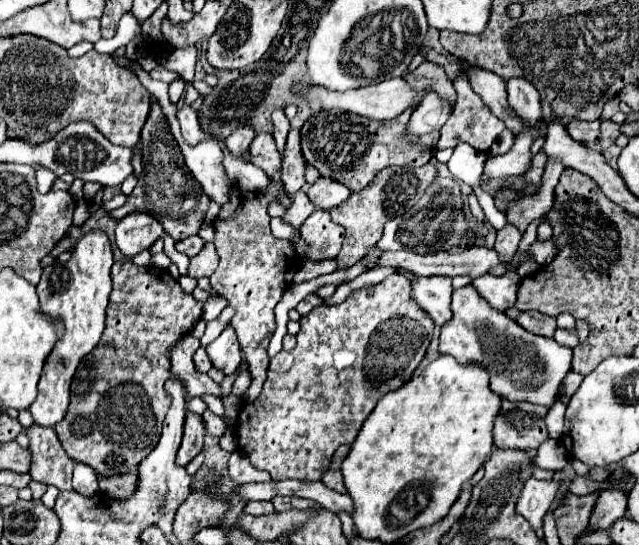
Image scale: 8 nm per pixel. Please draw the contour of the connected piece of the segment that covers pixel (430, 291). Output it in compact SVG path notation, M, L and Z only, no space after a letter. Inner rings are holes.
M417 277L413 283L415 301L429 313L435 325L451 321L451 277Z

